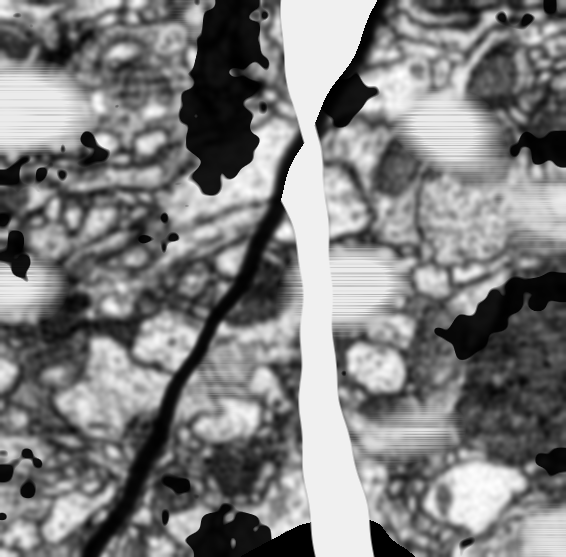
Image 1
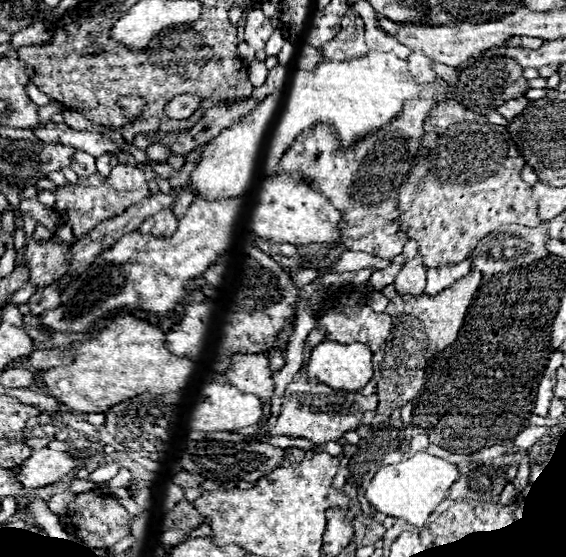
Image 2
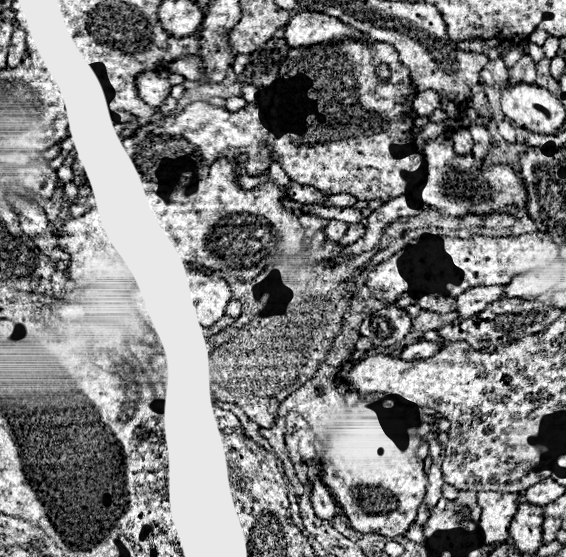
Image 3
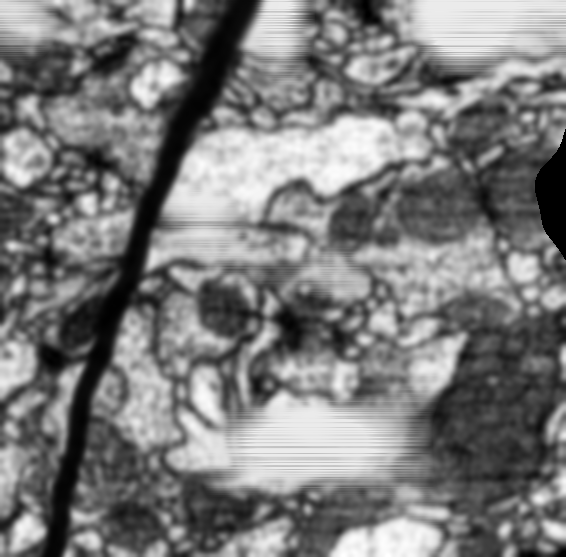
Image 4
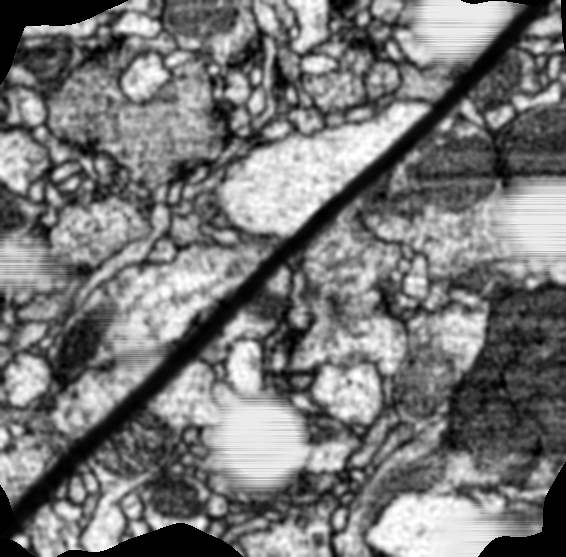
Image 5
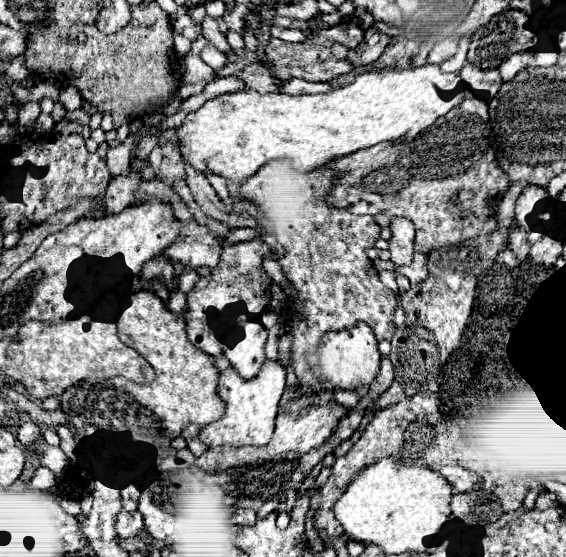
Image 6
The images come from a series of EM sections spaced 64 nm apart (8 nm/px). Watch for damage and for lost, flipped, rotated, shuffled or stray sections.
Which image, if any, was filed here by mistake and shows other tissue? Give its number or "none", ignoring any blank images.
3

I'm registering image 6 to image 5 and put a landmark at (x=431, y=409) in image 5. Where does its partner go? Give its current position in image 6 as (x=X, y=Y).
(x=418, y=383)

